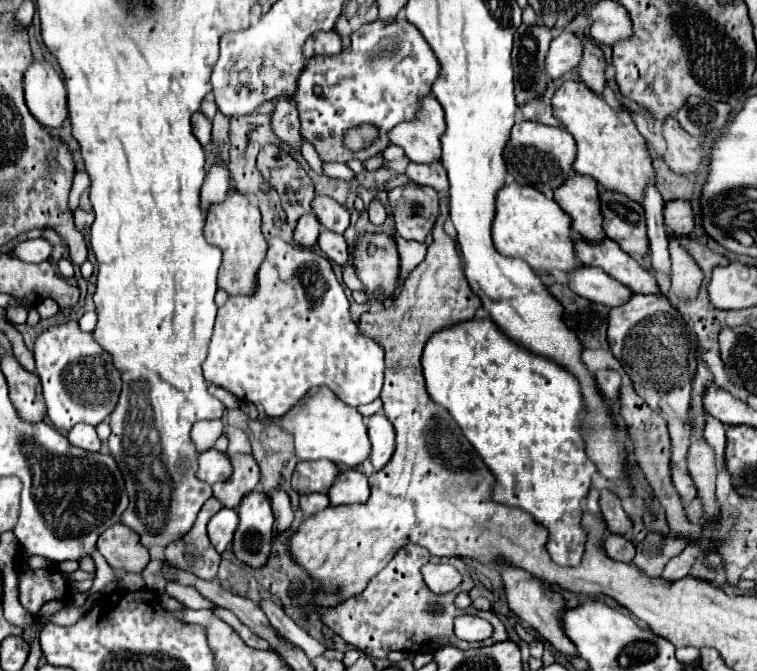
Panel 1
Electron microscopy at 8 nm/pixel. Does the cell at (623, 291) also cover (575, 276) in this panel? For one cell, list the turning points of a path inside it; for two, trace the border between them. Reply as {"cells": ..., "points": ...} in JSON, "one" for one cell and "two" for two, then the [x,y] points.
{"cells":"one","points":[[609,287]]}

